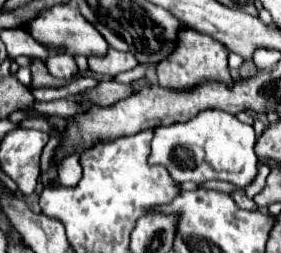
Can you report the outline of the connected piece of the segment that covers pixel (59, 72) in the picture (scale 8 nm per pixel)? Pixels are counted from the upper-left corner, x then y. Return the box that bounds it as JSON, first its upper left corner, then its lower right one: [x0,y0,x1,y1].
[47,55,77,81]

